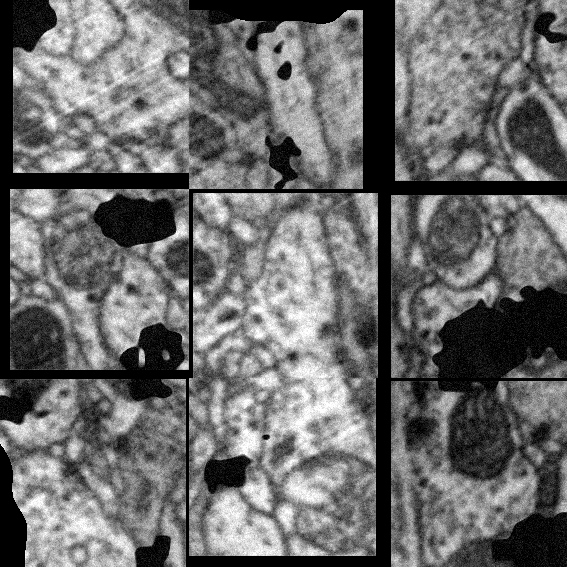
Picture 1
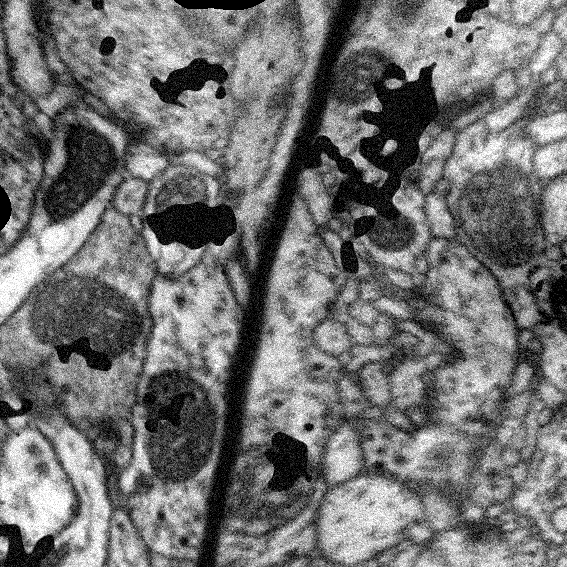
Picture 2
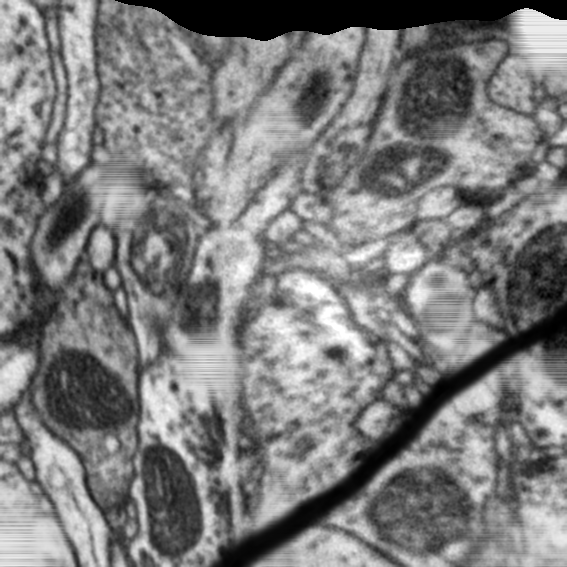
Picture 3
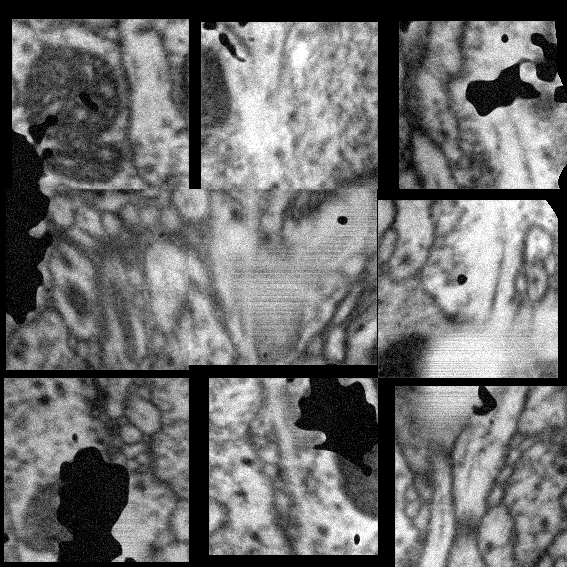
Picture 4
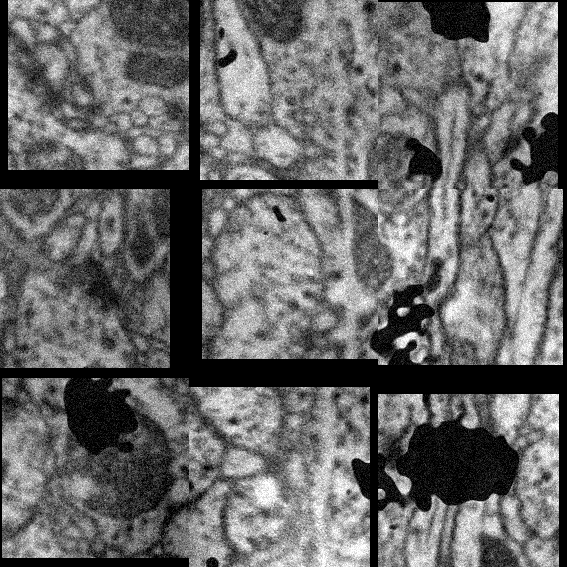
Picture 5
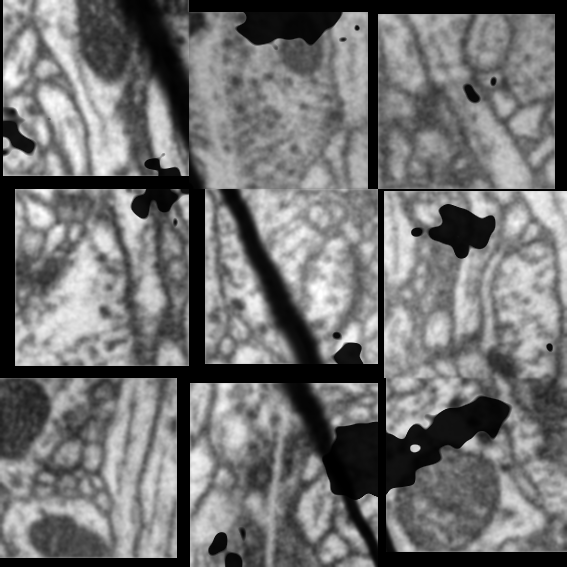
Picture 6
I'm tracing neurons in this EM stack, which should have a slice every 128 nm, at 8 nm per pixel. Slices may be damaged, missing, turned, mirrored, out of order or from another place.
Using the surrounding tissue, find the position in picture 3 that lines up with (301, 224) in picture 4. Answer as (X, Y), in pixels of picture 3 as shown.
(174, 235)

